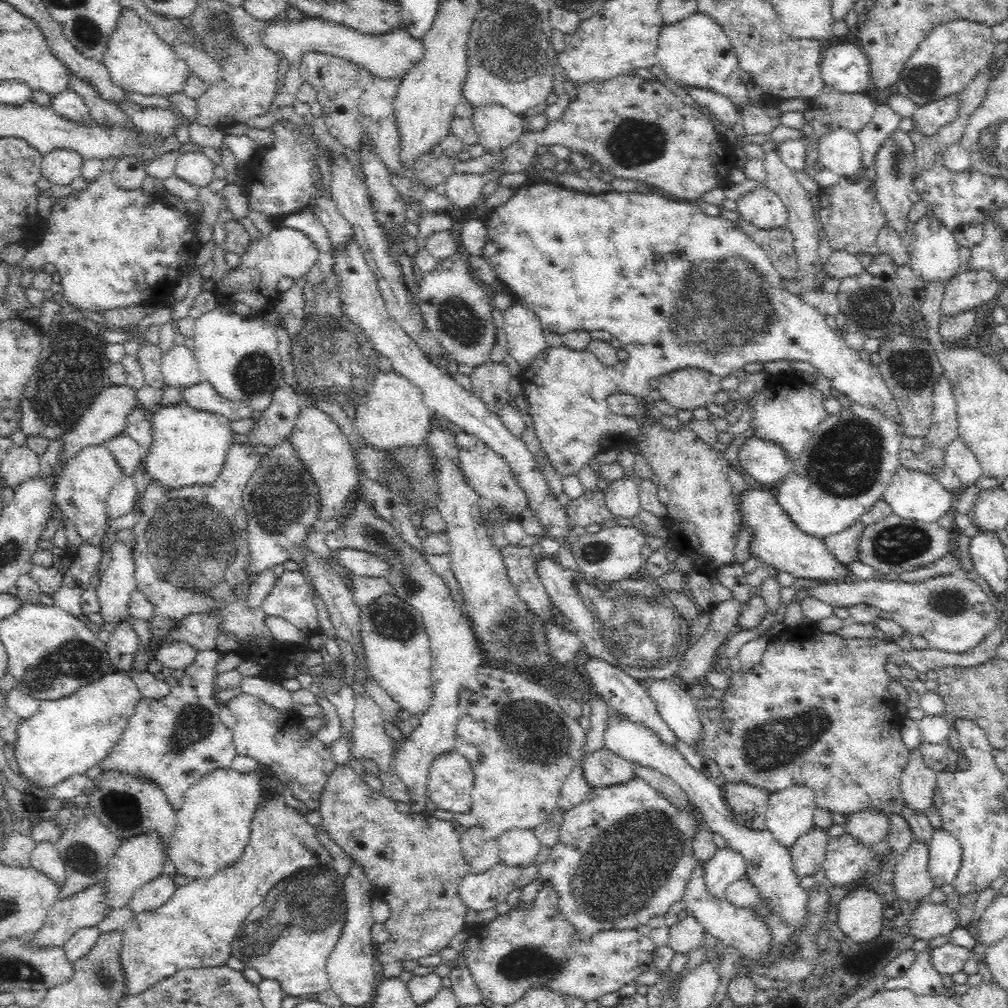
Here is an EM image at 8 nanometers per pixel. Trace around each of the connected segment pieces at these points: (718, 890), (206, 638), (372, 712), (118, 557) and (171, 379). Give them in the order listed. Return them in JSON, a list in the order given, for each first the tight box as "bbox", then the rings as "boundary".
[{"bbox":[702,847,745,901],"boundary":[[[727,847],[719,848],[702,867],[706,890],[718,901],[725,900],[727,886],[745,874],[744,857]]]},{"bbox":[142,609,223,660],"boundary":[[[220,609],[189,613],[188,616],[181,617],[162,636],[153,636],[142,648],[142,652],[148,660],[154,660],[160,648],[176,642],[186,642],[197,651],[216,648],[216,637],[223,618]]]},{"bbox":[352,694,394,772],"boundary":[[[353,694],[355,707],[353,711],[352,758],[356,762],[373,760],[381,772],[390,772],[394,740],[388,738],[383,730],[387,722],[381,714],[379,704],[366,694]]]},{"bbox":[96,541,137,625],"boundary":[[[117,541],[112,545],[108,568],[96,590],[104,623],[119,625],[129,616],[130,596],[137,589],[131,550]]]},{"bbox":[161,344,204,388],"boundary":[[[175,344],[163,353],[161,371],[166,385],[190,388],[204,379],[194,353],[184,344]]]}]

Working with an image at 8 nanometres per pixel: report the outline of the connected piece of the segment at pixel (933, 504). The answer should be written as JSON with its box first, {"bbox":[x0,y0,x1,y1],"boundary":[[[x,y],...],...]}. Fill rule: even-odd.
{"bbox":[882,466,956,524],"boundary":[[[900,466],[892,483],[884,492],[882,500],[886,500],[890,504],[893,513],[897,516],[928,524],[936,523],[942,516],[953,513],[956,498],[955,491],[943,488],[933,476]]]}

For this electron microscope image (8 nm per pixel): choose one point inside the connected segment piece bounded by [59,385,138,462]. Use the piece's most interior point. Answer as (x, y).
(107, 417)

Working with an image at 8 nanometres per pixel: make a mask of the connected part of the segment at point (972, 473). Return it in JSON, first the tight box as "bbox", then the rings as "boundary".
{"bbox":[943,434,982,486],"boundary":[[[958,434],[944,447],[943,458],[945,464],[953,469],[961,483],[966,486],[975,484],[982,476],[982,468],[976,455]]]}

